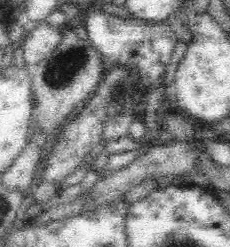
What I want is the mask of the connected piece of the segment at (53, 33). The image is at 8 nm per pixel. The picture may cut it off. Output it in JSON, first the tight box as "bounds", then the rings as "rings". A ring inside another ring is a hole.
{"bounds":[23,22,60,69],"rings":[[[39,22],[31,31],[26,32],[23,42],[24,59],[30,69],[43,60],[60,41],[60,27],[47,22]]]}

